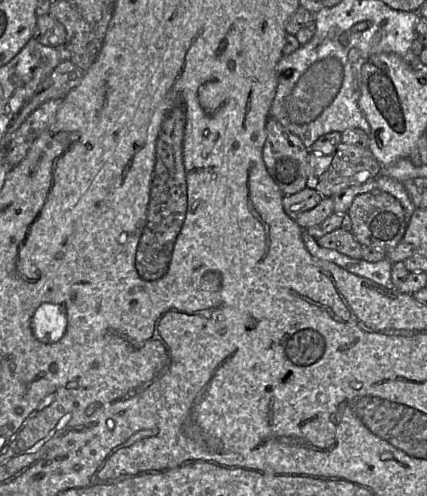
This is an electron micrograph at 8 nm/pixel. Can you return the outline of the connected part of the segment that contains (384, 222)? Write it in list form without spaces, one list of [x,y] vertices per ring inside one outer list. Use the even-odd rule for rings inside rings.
[[[378,189],[357,195],[347,214],[351,219],[351,233],[355,239],[363,246],[374,247],[387,254],[401,241],[408,225],[401,203],[391,194]]]

